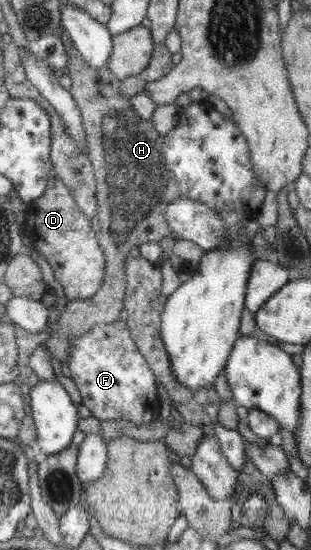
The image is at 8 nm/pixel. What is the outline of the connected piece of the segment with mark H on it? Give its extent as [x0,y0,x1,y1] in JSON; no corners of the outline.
[45,32,180,364]

